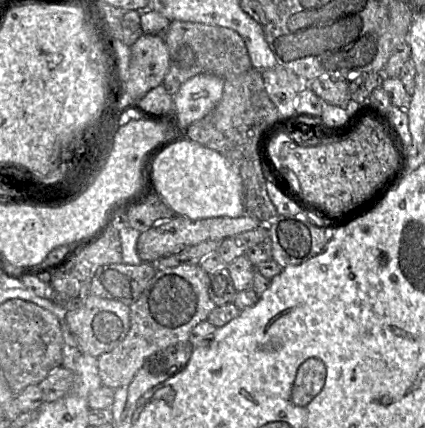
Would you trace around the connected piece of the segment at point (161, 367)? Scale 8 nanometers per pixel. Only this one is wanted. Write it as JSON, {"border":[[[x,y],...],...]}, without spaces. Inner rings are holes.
{"border":[[[187,341],[170,346],[148,357],[127,387],[128,409],[132,408],[147,391],[183,370],[192,352],[193,347]]]}

